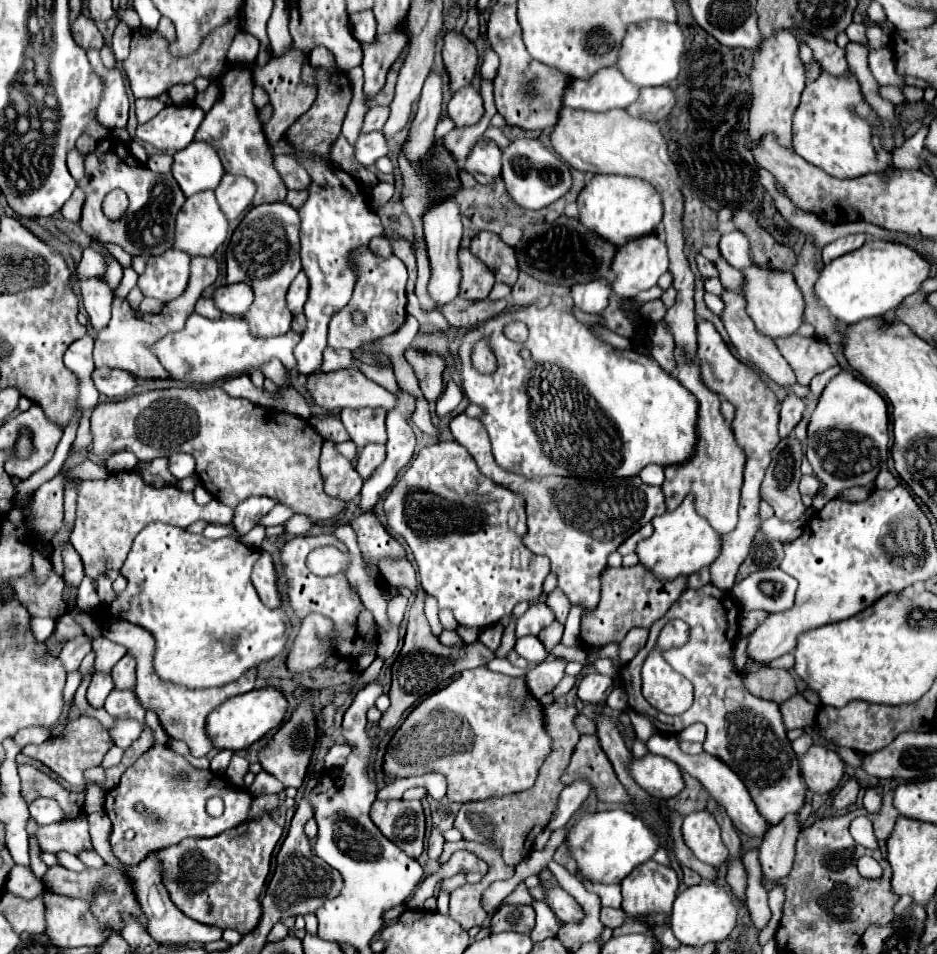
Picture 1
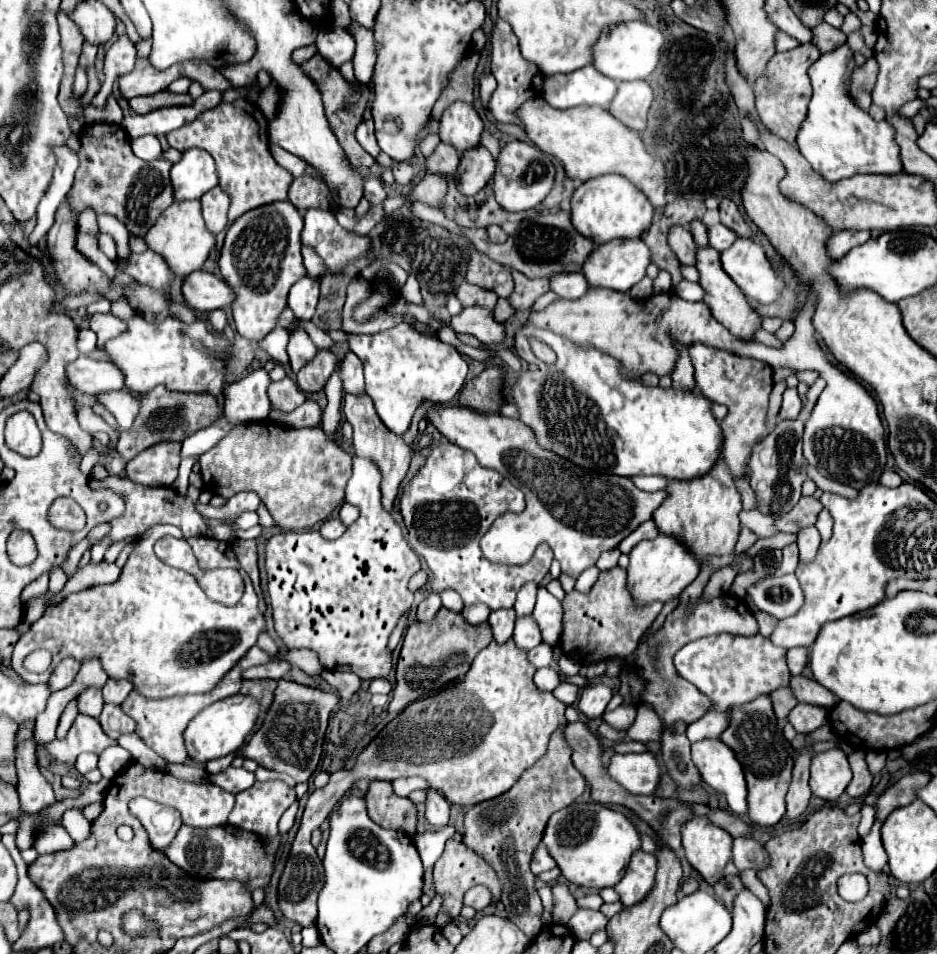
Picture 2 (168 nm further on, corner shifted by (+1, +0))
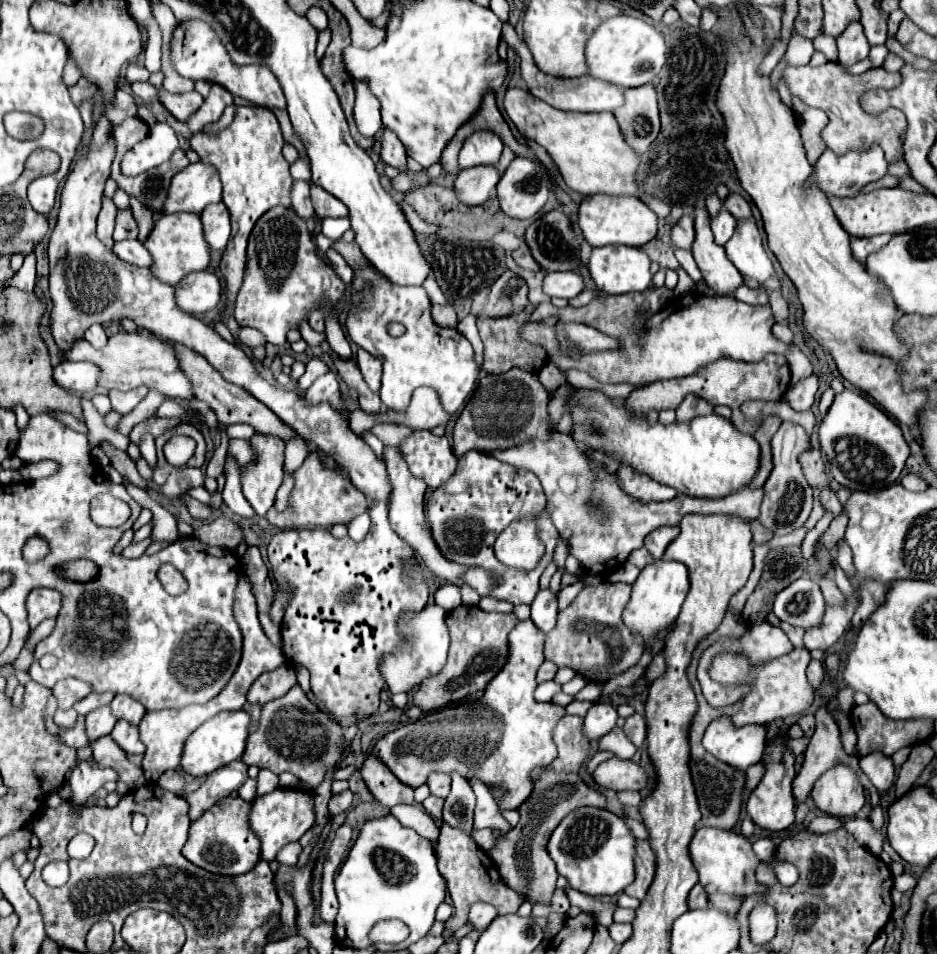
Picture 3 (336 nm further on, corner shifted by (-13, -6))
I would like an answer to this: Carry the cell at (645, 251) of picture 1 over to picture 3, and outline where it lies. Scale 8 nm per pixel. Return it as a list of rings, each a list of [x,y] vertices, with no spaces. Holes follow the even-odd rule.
[[[602,246],[592,248],[590,278],[606,294],[642,292],[650,286],[650,258],[640,248]]]

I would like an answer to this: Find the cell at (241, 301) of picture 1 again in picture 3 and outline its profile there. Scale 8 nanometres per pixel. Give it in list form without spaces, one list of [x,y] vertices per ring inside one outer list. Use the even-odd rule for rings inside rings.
[[[192,272],[176,286],[176,304],[188,314],[214,310],[220,302],[220,280],[212,272]]]

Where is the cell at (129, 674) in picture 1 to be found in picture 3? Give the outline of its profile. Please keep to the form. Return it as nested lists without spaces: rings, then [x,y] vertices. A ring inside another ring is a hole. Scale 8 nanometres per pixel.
[[[118,694],[118,696],[112,700],[110,708],[112,708],[112,714],[114,714],[118,720],[126,720],[126,722],[130,722],[130,724],[134,724],[134,726],[138,726],[140,720],[142,720],[142,716],[146,714],[146,708],[140,706],[140,702],[136,702],[134,698],[128,698],[126,694]]]

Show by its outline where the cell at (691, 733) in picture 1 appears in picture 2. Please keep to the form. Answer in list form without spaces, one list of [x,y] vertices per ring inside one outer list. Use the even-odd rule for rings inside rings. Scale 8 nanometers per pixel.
[[[718,634],[708,636],[696,642],[686,644],[674,656],[674,666],[682,678],[692,682],[698,690],[702,690],[716,708],[702,716],[700,720],[692,722],[686,728],[686,738],[690,742],[698,742],[704,738],[716,738],[722,728],[728,724],[726,710],[732,704],[744,704],[760,694],[770,694],[780,686],[788,686],[790,672],[786,666],[786,648],[778,648],[770,644],[768,638],[754,634],[754,636],[730,636]]]

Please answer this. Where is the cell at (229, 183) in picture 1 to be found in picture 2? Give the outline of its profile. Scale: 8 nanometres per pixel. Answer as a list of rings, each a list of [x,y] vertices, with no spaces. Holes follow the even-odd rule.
[[[220,186],[212,188],[202,196],[202,216],[210,226],[210,232],[218,234],[228,226],[228,208],[230,196]]]

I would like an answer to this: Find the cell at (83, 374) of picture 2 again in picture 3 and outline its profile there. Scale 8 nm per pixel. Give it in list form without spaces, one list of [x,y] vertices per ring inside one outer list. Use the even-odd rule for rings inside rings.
[[[62,362],[52,372],[54,384],[74,394],[92,392],[98,384],[98,376],[100,370],[96,370],[90,362]]]

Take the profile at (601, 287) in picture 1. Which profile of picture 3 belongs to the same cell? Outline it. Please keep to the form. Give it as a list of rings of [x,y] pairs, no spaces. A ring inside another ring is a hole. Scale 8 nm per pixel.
[[[546,272],[542,280],[542,290],[550,298],[574,298],[584,290],[584,282],[576,272]]]

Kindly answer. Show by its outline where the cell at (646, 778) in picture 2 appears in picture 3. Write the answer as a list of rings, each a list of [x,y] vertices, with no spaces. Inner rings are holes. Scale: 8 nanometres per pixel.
[[[610,758],[598,764],[592,778],[598,786],[610,790],[642,790],[646,786],[646,772],[632,760]]]

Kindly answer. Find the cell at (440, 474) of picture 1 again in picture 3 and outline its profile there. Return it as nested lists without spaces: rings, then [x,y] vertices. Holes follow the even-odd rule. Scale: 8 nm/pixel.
[[[476,450],[466,452],[464,458],[460,458],[452,482],[448,482],[448,486],[442,486],[440,490],[428,492],[424,504],[426,518],[430,522],[434,540],[440,546],[442,554],[446,558],[454,558],[454,562],[474,564],[498,572],[502,576],[502,584],[490,596],[498,600],[508,600],[514,606],[532,602],[538,590],[538,578],[548,566],[548,562],[552,562],[552,554],[558,542],[558,530],[554,528],[552,520],[544,514],[544,510],[546,510],[546,496],[538,478],[532,472],[520,470],[516,466],[492,458],[490,454]],[[528,514],[538,518],[540,542],[544,544],[546,550],[540,562],[536,564],[536,570],[518,572],[514,568],[500,564],[500,560],[494,556],[494,542],[504,532],[506,526],[510,526],[518,518],[526,518]]]

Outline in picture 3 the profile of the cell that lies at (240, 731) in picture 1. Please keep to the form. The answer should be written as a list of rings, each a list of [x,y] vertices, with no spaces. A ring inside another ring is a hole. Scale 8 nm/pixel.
[[[244,710],[220,712],[220,714],[216,714],[216,718],[210,718],[208,722],[204,722],[184,742],[184,752],[182,752],[182,760],[180,760],[182,770],[194,778],[202,778],[218,768],[238,760],[246,746],[248,724],[250,724],[250,716]]]

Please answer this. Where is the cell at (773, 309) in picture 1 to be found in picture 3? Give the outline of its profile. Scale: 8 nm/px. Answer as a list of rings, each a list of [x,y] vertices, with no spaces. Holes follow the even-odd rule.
[[[754,218],[736,220],[736,230],[724,248],[732,264],[742,274],[758,282],[764,282],[770,276],[774,276],[774,266],[770,258],[766,256],[766,250],[762,246],[762,238],[760,238]]]

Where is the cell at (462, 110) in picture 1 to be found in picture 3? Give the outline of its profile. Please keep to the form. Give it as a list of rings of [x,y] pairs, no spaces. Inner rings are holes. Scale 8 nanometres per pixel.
[[[488,130],[476,132],[466,138],[462,150],[460,150],[460,168],[472,168],[472,166],[496,166],[500,160],[504,144],[500,138]]]

